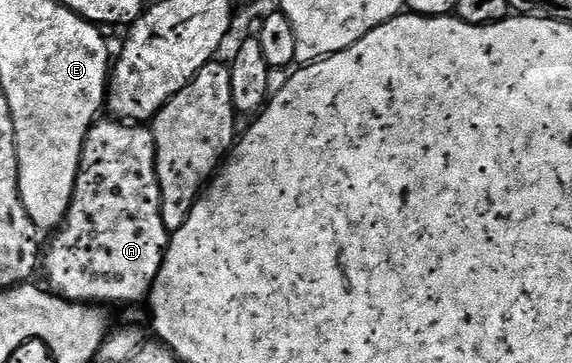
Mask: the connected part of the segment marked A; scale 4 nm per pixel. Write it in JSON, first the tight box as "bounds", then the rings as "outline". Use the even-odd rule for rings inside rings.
{"bounds":[44,120,171,304],"outline":[[[109,120],[110,122],[95,121],[86,134],[86,139],[82,145],[82,155],[80,156],[80,168],[76,176],[74,185],[74,195],[72,204],[66,213],[66,219],[58,227],[54,238],[50,242],[50,247],[44,250],[44,270],[46,266],[46,278],[49,289],[57,294],[59,298],[66,298],[69,302],[84,302],[87,304],[107,304],[106,302],[138,302],[149,295],[154,286],[156,276],[164,264],[166,249],[170,246],[171,231],[167,230],[162,213],[160,212],[160,184],[156,176],[156,144],[154,143],[154,132],[149,125],[131,124],[125,120]]]}

